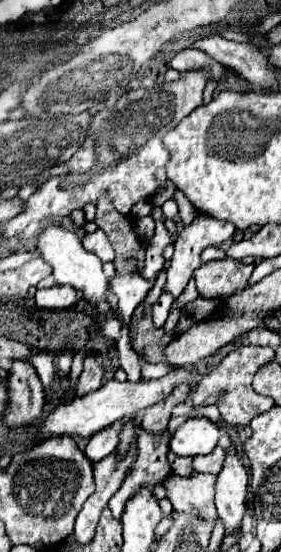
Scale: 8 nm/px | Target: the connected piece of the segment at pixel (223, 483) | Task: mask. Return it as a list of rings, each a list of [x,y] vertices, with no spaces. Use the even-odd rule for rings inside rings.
[[[221,435],[221,447],[227,449],[227,459],[217,475],[215,485],[215,507],[225,525],[225,535],[233,535],[241,527],[241,519],[247,511],[247,483],[249,475],[241,465],[237,451],[233,449],[227,435]]]

